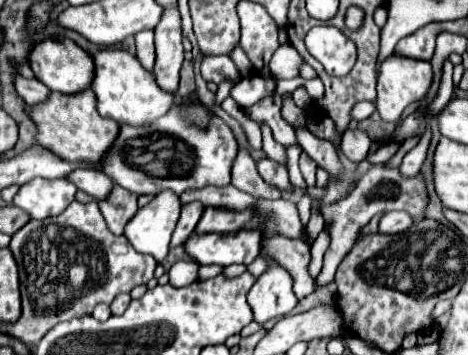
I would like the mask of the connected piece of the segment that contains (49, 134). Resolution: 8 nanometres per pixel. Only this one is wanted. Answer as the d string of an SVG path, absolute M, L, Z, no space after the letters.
M83 89L75 95L51 91L47 101L39 105L29 105L25 107L25 111L37 129L35 141L71 163L99 161L107 153L107 149L111 147L111 143L117 139L117 133L119 133L117 121L111 121L109 117L101 117L97 113L95 95L91 89Z

